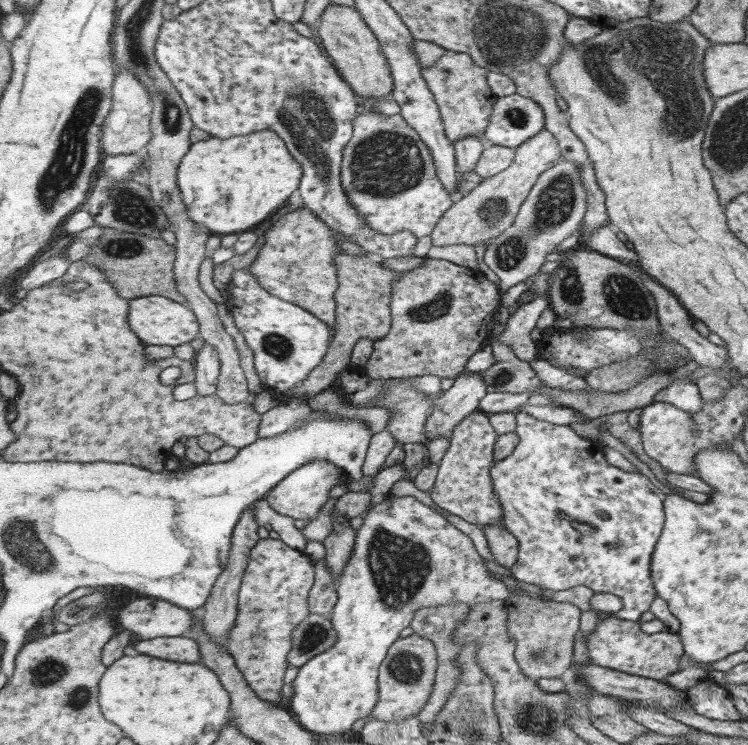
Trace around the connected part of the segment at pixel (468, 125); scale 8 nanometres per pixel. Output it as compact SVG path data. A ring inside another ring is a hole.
M446 51L443 58L439 59L439 63L422 70L422 76L428 82L439 105L451 144L467 136L475 138L485 136L487 127L491 124L493 108L498 100L498 96L488 83L488 74L489 70L479 66L470 54L455 51Z

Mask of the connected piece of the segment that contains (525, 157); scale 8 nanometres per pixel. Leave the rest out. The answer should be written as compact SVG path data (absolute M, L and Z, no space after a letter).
M547 128L521 144L516 148L515 160L511 167L490 179L483 180L471 192L455 201L454 206L443 215L431 234L432 244L441 247L454 244L474 245L488 243L499 234L503 234L513 226L537 179L563 159L561 152L558 137Z

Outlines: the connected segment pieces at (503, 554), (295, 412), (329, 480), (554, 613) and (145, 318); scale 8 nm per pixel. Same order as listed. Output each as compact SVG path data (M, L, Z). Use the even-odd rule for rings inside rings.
M483 526L487 535L487 543L494 552L497 564L505 568L512 568L518 562L520 556L519 539L503 526Z
M297 400L287 404L287 406L279 405L262 415L259 438L277 436L277 434L287 432L311 414L311 406L307 406L307 403L299 404Z
M313 460L313 462L308 462L305 466L298 468L295 472L287 476L265 498L275 511L283 515L293 516L311 522L313 519L318 518L319 514L322 514L323 507L331 499L329 496L331 488L335 484L344 482L346 475L345 470L339 468L337 464L331 464L327 460Z
M493 572L491 575L501 577L509 587L517 589L506 602L509 604L511 636L515 636L518 645L515 654L523 672L536 681L563 676L563 672L574 664L574 647L582 628L581 608L569 602L540 601L522 590L515 577Z
M145 296L130 300L130 325L146 346L181 346L189 345L200 337L200 321L188 304L171 301L163 296Z

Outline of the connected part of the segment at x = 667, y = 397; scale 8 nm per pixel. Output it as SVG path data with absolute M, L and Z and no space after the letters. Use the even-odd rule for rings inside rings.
M689 361L681 368L670 372L671 384L665 390L657 392L651 402L663 401L675 405L675 408L697 415L699 407L703 406L696 384L691 381L691 371L699 367L695 361Z

